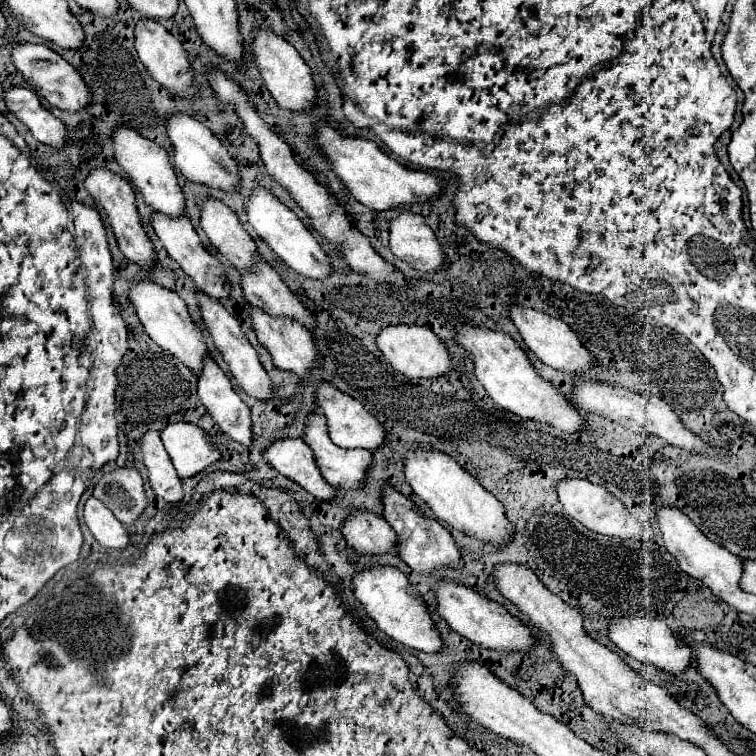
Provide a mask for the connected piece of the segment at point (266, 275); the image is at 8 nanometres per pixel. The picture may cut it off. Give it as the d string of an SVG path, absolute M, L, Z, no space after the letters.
M256 263L256 273L240 271L242 273L242 289L248 303L262 307L268 315L274 317L288 317L298 321L308 331L314 331L314 315L306 311L306 305L296 299L296 295L286 287L280 275L268 263Z

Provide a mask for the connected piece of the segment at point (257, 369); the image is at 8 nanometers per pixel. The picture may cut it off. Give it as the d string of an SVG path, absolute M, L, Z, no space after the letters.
M198 293L198 299L200 299L200 311L202 311L204 325L208 327L208 333L212 335L220 353L224 355L224 361L230 365L230 371L232 371L234 379L238 381L238 385L242 387L242 391L258 401L270 401L272 399L272 381L270 381L266 369L262 367L256 349L250 345L248 337L242 333L240 321L234 315L230 315L218 301L212 301L208 295Z

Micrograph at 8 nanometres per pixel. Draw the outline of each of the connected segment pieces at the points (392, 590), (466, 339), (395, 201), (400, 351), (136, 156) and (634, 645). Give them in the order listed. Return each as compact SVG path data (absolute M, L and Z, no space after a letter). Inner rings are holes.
M372 567L364 569L354 575L354 597L366 607L366 613L378 623L378 629L384 631L388 637L396 639L398 643L426 651L426 653L440 653L444 649L444 641L440 631L436 629L428 603L424 597L410 585L408 577L398 571L396 567Z
M466 325L458 327L456 335L464 351L468 351L474 357L474 375L486 387L488 395L494 399L496 405L522 419L552 425L554 429L560 429L564 433L580 433L586 429L584 417L574 409L570 399L566 399L564 393L560 393L556 387L552 387L550 381L536 373L526 353L516 345L516 341L510 335Z
M322 125L316 133L316 141L320 145L320 153L326 155L332 163L334 173L342 179L348 191L366 207L374 211L394 209L398 205L414 205L426 203L430 199L438 199L444 191L444 181L424 171L414 171L400 165L396 159L388 157L374 141L364 139L350 139L342 137L328 125Z
M392 325L378 333L376 343L388 363L406 377L412 379L436 379L448 375L452 369L452 355L446 343L434 335L428 327L408 327L408 325Z
M118 127L116 133L112 135L112 141L114 141L116 163L124 167L124 171L128 173L132 185L136 187L136 191L140 191L144 201L150 207L154 207L158 213L164 213L168 217L182 217L182 215L186 215L184 195L182 195L182 189L180 189L178 181L176 181L176 173L174 173L174 167L170 163L168 151L164 147L156 145L154 141L144 139L134 129L130 131L130 127Z
M628 617L612 619L608 635L610 635L610 641L618 649L628 653L630 657L634 657L646 665L652 665L656 669L662 669L670 675L682 675L694 659L692 647L688 647L684 641L680 643L680 639L670 631L666 621L662 621L662 619L628 619Z

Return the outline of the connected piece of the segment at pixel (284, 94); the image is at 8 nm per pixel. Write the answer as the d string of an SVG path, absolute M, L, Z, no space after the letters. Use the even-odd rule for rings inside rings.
M262 29L262 31L258 31L258 35L252 43L252 49L254 49L254 63L260 69L262 81L266 83L270 95L276 99L276 103L282 109L300 113L300 111L310 111L316 105L318 93L316 93L316 87L312 81L312 71L286 39L274 35L268 29Z

